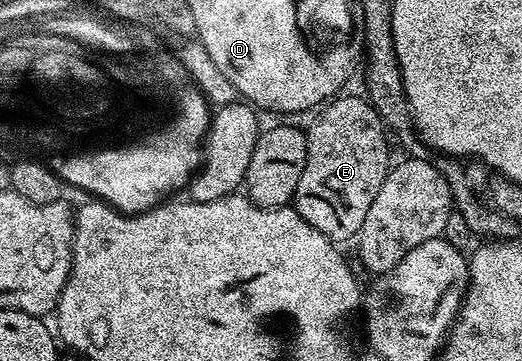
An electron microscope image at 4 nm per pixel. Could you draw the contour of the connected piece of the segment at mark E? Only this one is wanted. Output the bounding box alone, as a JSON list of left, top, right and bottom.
[295,95,391,241]

